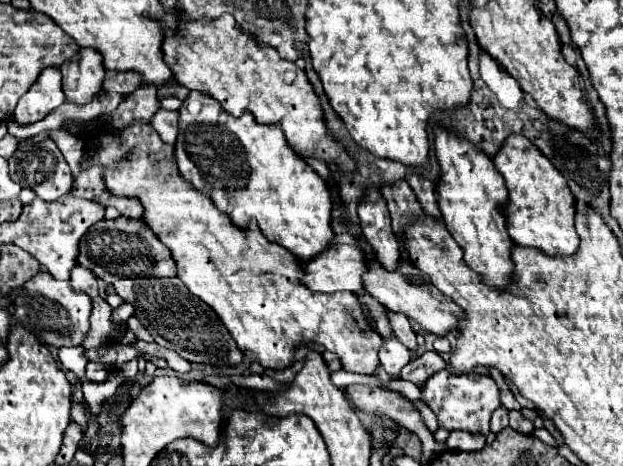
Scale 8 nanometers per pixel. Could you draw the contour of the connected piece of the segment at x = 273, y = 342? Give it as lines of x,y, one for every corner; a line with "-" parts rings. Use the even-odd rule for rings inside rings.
134,121
130,127
116,131
116,129
102,129
102,131
90,131
92,139
98,141
98,153
88,163
82,161
82,167
88,165
104,165
106,167
106,187
114,195
130,195
138,197
144,205
144,221
150,225
150,229
158,235
162,243
172,251
172,257
178,265
178,277
188,287
192,295
202,299
206,305
210,305
218,319
224,323
232,339
236,341
238,349
250,359
258,361
262,367
270,369
288,369
294,363
294,349
300,343
314,341
326,351
336,353
336,357
342,363
344,371
354,373
374,373
380,367
378,361
378,349
382,347
384,339
378,335
376,329
370,327
368,317
364,315
362,303
352,293
314,293
304,283
304,269
298,257
294,257
290,251
272,243
264,237
258,225
250,225
246,233
242,229
234,227
230,223
230,217
220,213
216,205
202,193
198,193
176,169
174,161
174,147
166,145
158,133
152,129
150,123
-
128,155
126,163
120,163
120,159

